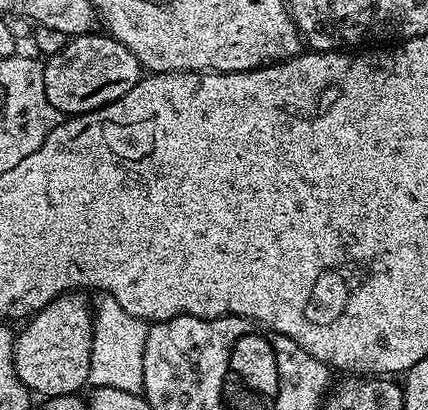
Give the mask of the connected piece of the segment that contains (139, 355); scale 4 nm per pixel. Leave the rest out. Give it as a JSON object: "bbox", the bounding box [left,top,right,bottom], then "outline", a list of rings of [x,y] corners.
{"bbox":[88,296,149,394],"outline":[[[107,296],[95,303],[92,316],[92,351],[90,352],[90,372],[88,381],[93,387],[121,389],[122,392],[140,394],[144,388],[142,380],[142,360],[146,352],[149,323],[130,316],[118,300]]]}

